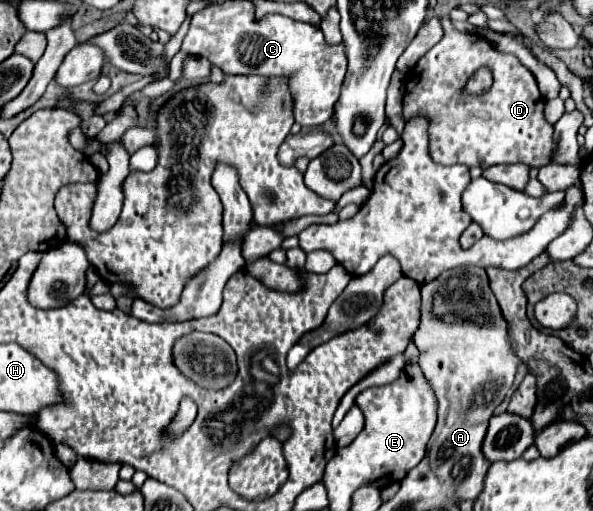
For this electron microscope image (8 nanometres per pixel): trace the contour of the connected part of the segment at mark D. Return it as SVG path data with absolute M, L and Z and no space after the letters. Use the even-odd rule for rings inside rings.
M449 16L441 17L440 22L445 34L409 72L407 90L403 98L405 120L417 114L427 116L431 120L431 126L429 126L431 158L437 164L465 164L469 168L471 166L489 168L495 164L515 164L515 162L521 162L533 168L547 166L557 150L557 142L553 138L553 126L543 116L543 98L539 94L533 74L513 54L499 52L483 36L455 30ZM481 66L489 66L493 70L493 86L489 94L463 96L461 88L465 86L467 78Z

